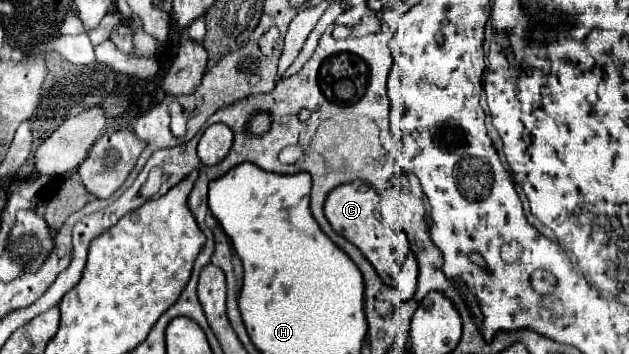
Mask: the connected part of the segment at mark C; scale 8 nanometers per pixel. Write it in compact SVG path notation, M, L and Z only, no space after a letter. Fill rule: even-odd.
M354 180L354 182L346 182L346 184L336 186L324 202L324 214L326 214L328 222L332 224L334 232L338 232L348 242L352 242L370 260L370 264L374 266L378 276L388 286L402 290L408 300L408 298L412 298L412 294L416 290L416 276L418 276L416 258L408 246L404 232L392 232L380 224L380 218L376 214L378 194L372 188L364 192L362 184L364 184L362 180Z

